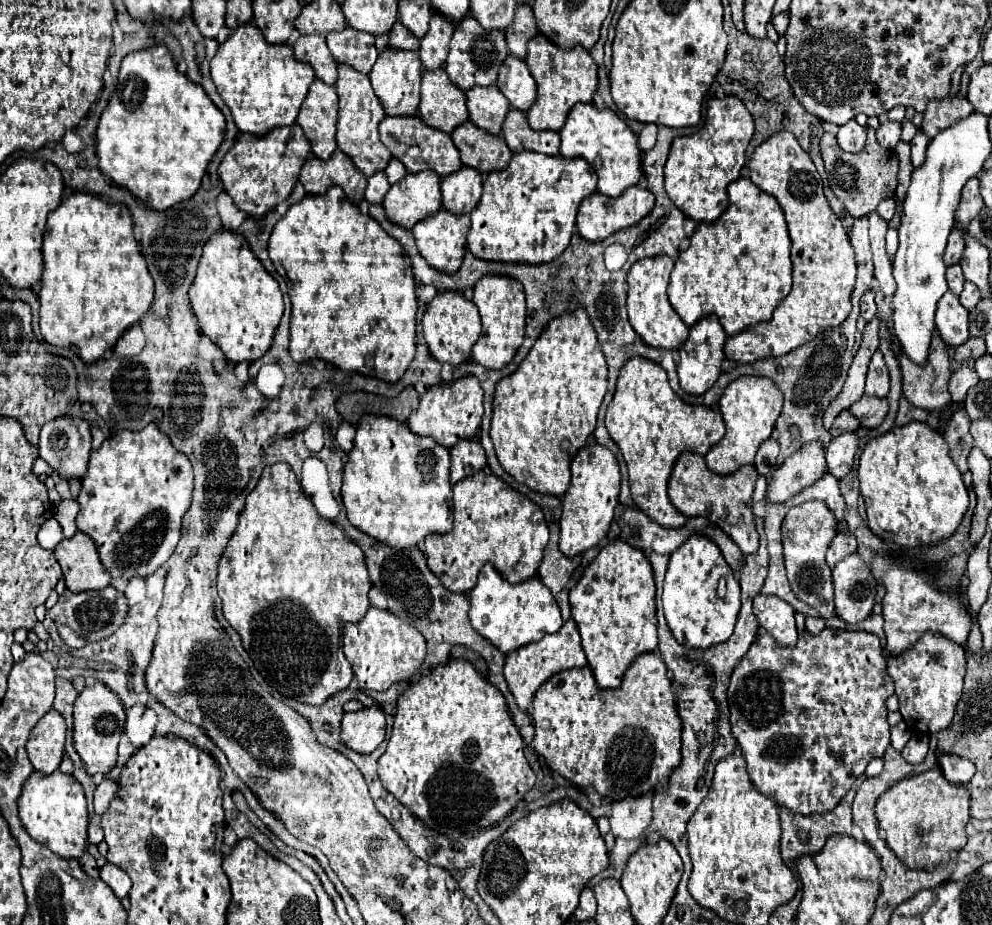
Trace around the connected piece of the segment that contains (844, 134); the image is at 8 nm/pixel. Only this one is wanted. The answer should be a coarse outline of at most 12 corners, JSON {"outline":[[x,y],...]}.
{"outline":[[855,119],[837,131],[837,143],[847,153],[859,153],[867,137]]}

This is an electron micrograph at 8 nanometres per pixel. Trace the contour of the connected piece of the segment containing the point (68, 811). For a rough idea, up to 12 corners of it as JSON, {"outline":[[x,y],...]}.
{"outline":[[33,771],[17,801],[27,833],[65,859],[87,847],[83,787]]}

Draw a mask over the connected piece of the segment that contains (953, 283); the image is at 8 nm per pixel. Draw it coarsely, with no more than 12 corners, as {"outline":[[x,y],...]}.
{"outline":[[951,265],[947,271],[949,291],[959,295],[965,279],[959,265]]}

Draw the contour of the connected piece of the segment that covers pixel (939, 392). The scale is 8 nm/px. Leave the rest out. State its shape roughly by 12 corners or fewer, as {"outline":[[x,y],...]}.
{"outline":[[933,333],[929,363],[899,353],[903,395],[925,411],[951,405],[945,343]]}

